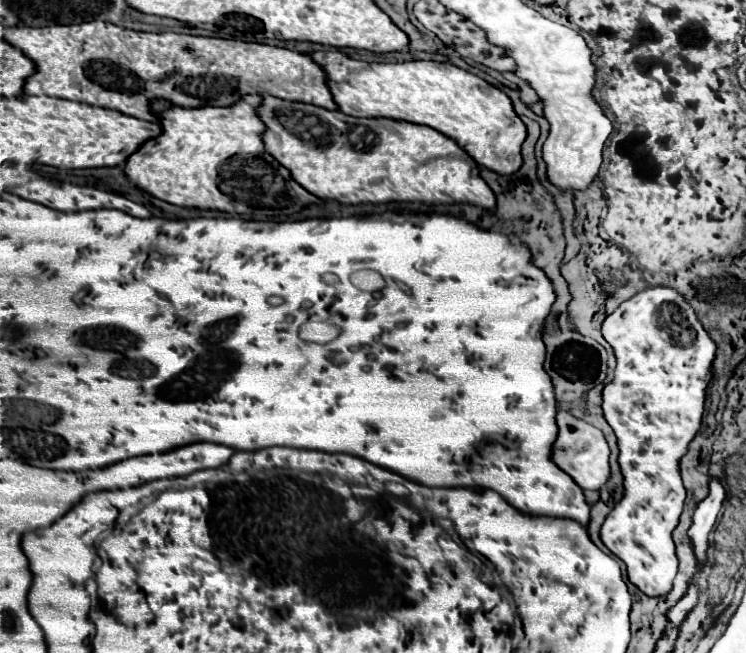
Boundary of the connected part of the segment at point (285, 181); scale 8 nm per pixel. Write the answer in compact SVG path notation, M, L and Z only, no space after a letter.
M247 94L239 98L239 102L231 106L201 106L201 108L183 108L171 106L169 110L159 114L161 134L143 142L135 154L131 154L125 162L127 178L141 190L157 196L175 206L189 208L207 208L221 210L233 216L245 216L253 220L273 220L285 222L291 220L295 212L305 208L307 204L321 204L321 200L309 194L301 184L297 184L291 174L265 152L259 134L265 130L263 122L255 114L259 96Z

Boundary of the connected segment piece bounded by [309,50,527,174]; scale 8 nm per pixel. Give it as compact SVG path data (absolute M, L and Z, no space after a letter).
M339 50L311 52L309 56L325 70L327 86L341 112L359 118L385 116L427 124L453 138L479 166L485 166L487 170L513 174L521 168L521 144L527 134L525 124L515 114L511 100L479 76L451 62L355 62L351 56Z

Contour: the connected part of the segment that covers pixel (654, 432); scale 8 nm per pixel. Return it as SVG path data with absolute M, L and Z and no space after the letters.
M649 286L641 292L637 292L633 298L625 300L613 314L609 314L603 322L603 338L611 344L615 356L617 356L617 368L615 368L615 378L611 384L605 386L603 390L603 412L605 412L605 420L609 422L609 426L615 430L617 434L617 440L619 440L619 466L621 466L621 472L623 472L623 486L625 486L625 494L623 498L615 504L615 508L609 512L609 516L605 518L605 524L601 528L601 540L603 544L611 550L613 556L617 556L619 560L625 562L627 566L627 572L629 572L629 580L647 596L663 596L667 594L671 588L673 588L673 580L677 576L677 566L679 566L679 560L677 560L677 554L675 554L675 544L673 544L673 530L677 528L679 524L679 516L681 516L681 510L683 510L683 502L685 502L685 486L683 486L683 480L681 480L681 458L687 454L687 448L689 448L689 442L697 436L697 432L701 430L701 418L703 418L703 404L705 404L705 396L707 396L707 388L711 384L711 370L713 370L713 364L715 364L715 354L717 354L717 346L715 346L715 340L707 334L707 330L703 328L703 324L699 322L697 314L695 314L695 308L689 306L687 298L683 294L679 294L675 288L669 288L669 286Z

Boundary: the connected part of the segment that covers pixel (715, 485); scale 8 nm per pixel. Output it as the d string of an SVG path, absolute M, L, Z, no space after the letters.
M713 478L711 480L711 486L709 486L709 496L699 502L697 510L695 510L695 516L693 516L693 526L689 530L689 538L693 540L693 548L695 548L695 554L697 558L703 562L705 560L705 550L709 546L707 542L707 536L717 520L717 514L719 510L723 508L723 502L725 502L725 486L719 478Z

